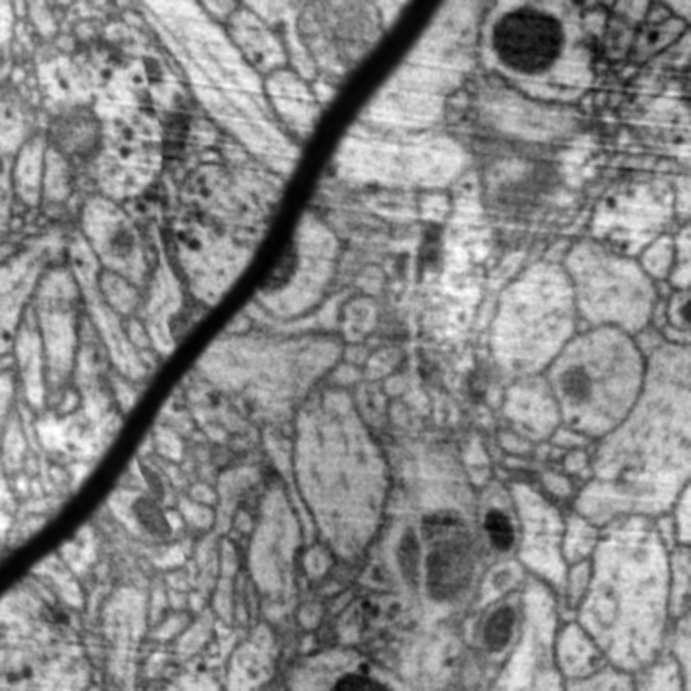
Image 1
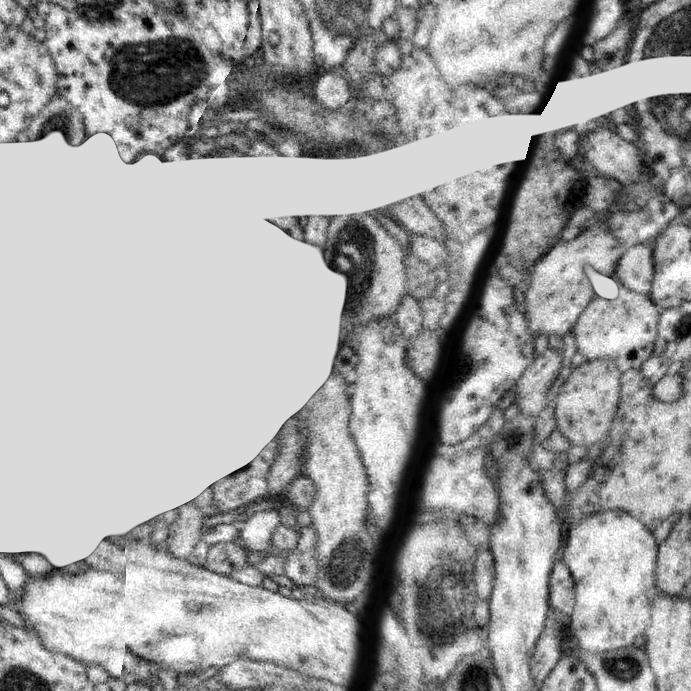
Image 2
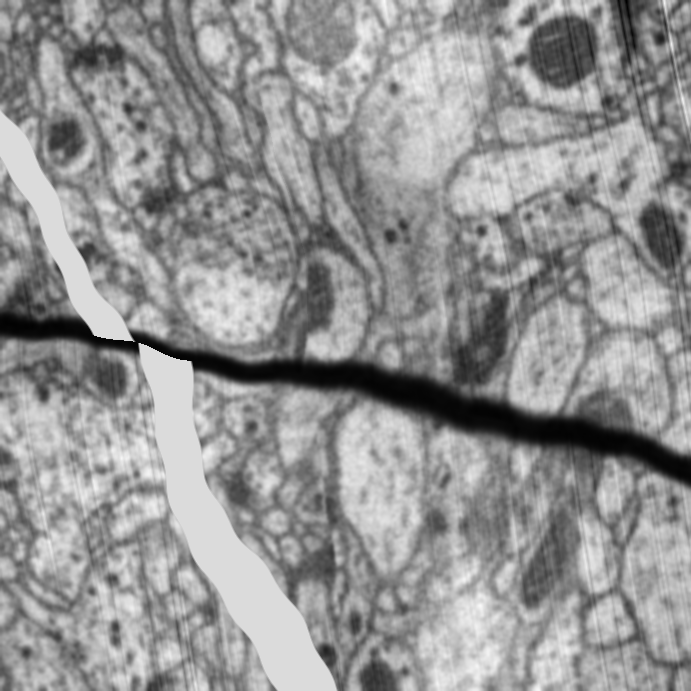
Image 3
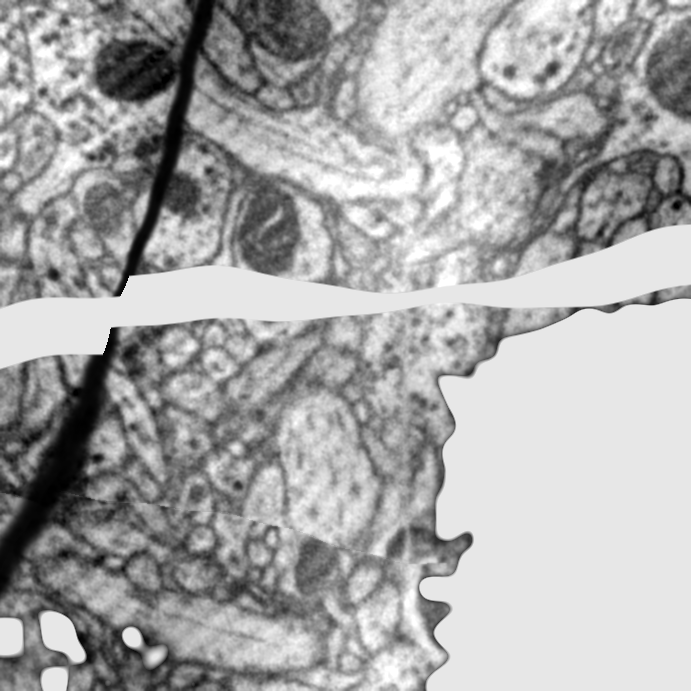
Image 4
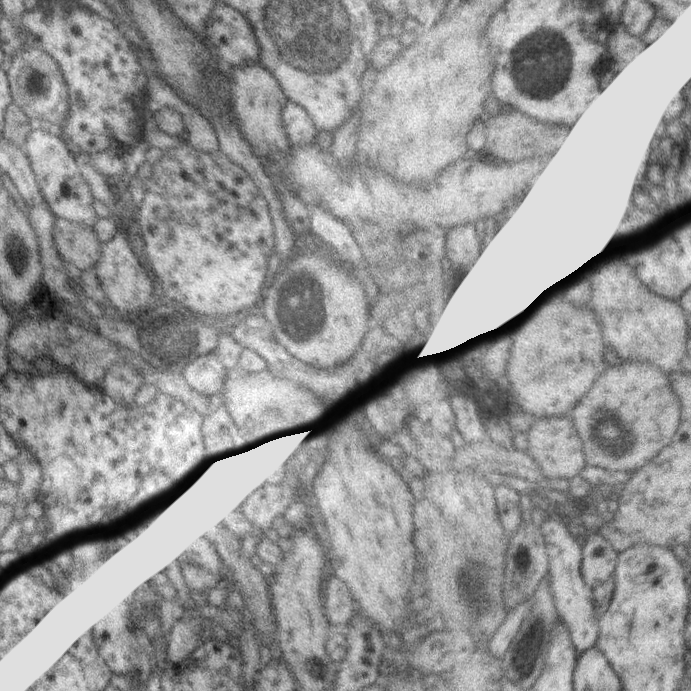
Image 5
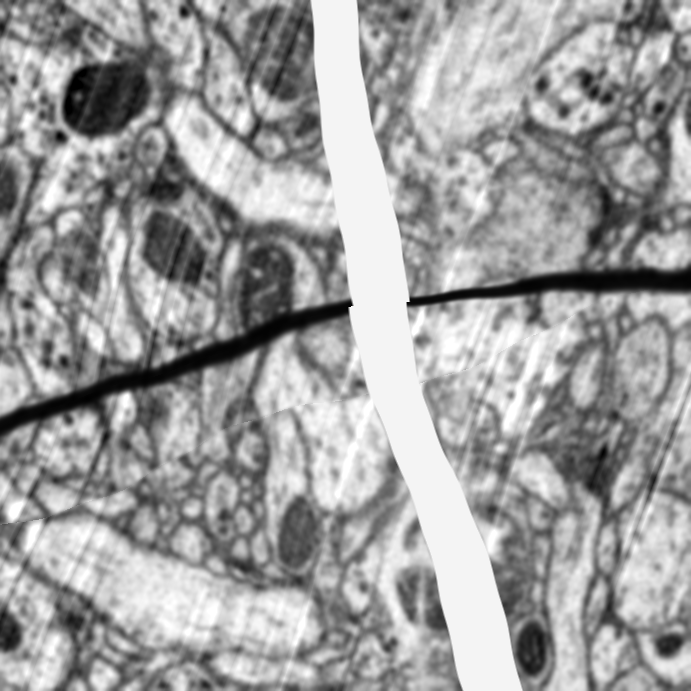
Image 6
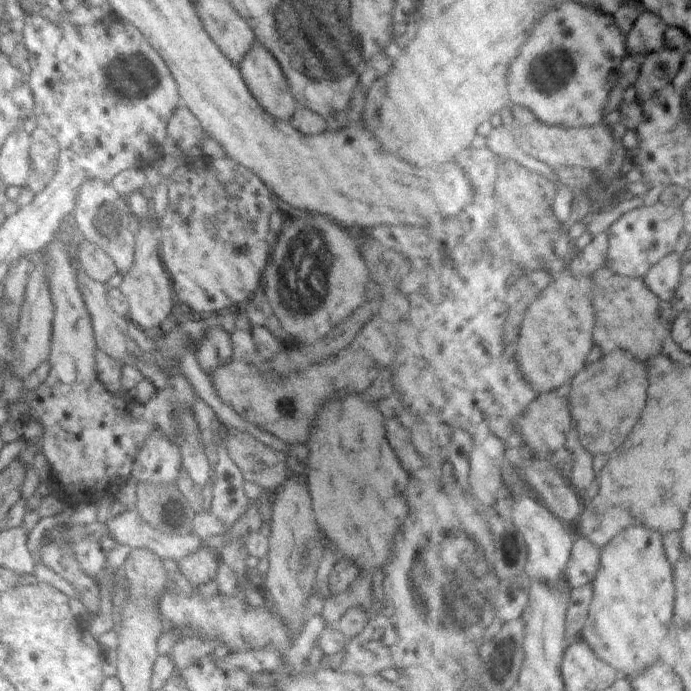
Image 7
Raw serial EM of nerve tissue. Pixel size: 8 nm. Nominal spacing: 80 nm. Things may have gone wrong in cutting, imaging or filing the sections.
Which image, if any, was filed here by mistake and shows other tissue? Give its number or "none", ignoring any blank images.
none

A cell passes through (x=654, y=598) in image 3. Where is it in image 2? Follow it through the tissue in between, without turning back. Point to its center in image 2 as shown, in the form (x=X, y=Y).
(x=615, y=558)

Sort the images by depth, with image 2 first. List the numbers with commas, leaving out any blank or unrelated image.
2, 6, 4, 7, 1, 5, 3

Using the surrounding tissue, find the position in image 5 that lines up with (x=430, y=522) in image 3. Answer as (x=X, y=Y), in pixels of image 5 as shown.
(x=428, y=594)

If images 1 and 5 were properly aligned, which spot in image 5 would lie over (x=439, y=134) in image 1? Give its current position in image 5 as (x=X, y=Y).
(x=459, y=167)

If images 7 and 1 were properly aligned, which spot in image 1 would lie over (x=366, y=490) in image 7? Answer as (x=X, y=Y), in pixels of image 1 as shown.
(x=348, y=463)

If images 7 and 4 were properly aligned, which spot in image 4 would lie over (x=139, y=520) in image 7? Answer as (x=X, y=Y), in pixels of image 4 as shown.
(x=132, y=532)

